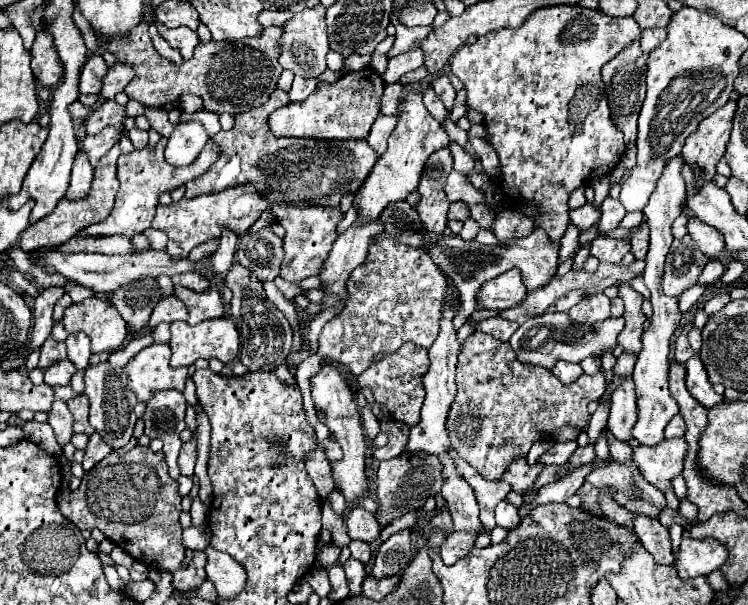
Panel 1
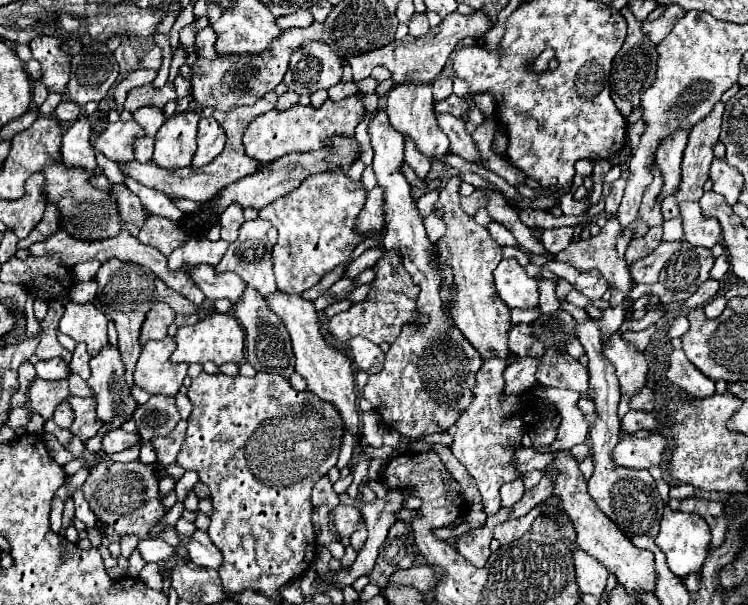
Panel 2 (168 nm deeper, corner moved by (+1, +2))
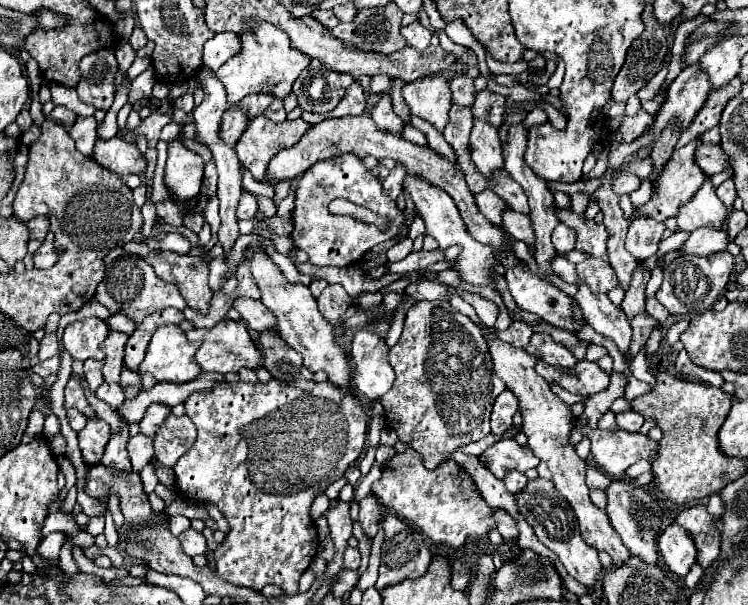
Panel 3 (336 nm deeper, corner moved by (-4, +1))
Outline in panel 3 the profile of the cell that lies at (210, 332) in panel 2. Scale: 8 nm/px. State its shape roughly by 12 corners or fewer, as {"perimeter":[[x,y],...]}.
{"perimeter":[[244,321],[192,329],[202,371],[256,369],[262,353]]}

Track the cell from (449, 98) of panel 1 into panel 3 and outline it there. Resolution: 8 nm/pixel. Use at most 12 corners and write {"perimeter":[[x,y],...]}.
{"perimeter":[[456,75],[450,81],[452,103],[470,107],[476,97],[474,79]]}

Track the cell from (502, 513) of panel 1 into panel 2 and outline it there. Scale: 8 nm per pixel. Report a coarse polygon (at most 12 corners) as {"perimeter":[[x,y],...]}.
{"perimeter":[[521,478],[501,486],[501,506],[515,506],[525,488]]}

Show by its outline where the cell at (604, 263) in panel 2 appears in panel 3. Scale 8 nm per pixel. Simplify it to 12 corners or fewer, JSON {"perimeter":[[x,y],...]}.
{"perimeter":[[554,211],[578,233],[576,249],[608,259],[608,231],[602,223],[574,211]]}

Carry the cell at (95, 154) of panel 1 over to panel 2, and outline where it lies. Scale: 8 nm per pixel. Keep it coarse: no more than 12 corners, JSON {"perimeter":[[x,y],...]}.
{"perimeter":[[137,122],[107,124],[91,146],[113,162],[133,160]]}

